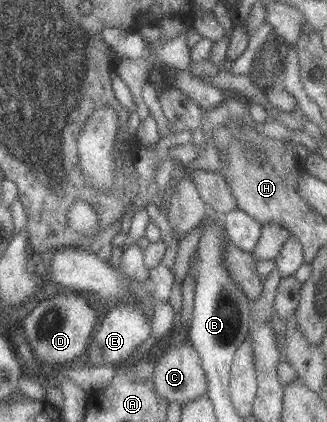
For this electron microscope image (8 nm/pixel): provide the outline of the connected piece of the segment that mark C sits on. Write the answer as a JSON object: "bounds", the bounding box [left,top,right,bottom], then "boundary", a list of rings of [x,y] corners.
{"bounds":[149,343,207,405],"boundary":[[[188,343],[177,344],[167,349],[162,355],[154,357],[153,372],[149,379],[153,383],[157,396],[168,404],[175,401],[183,405],[205,396],[207,392],[207,381],[197,352]]]}

